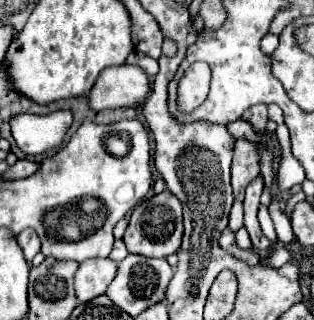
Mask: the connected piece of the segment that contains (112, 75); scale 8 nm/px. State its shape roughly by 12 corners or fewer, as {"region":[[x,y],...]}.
{"region":[[121,64],[89,90],[93,112],[145,102],[149,76]]}

